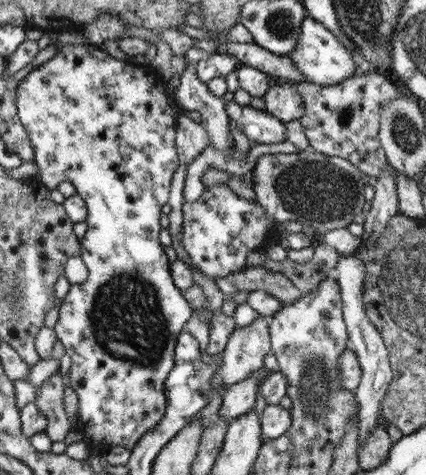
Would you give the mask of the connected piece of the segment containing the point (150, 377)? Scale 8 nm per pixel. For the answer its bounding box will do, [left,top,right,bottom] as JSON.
[20,44,194,449]

